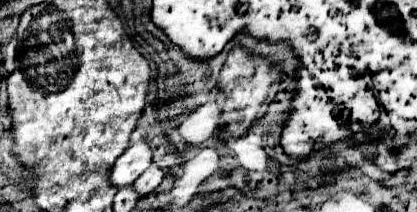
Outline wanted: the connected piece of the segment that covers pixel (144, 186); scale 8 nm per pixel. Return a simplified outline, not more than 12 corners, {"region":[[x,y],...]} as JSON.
{"region":[[153,162],[137,180],[139,196],[153,192],[165,172]]}

